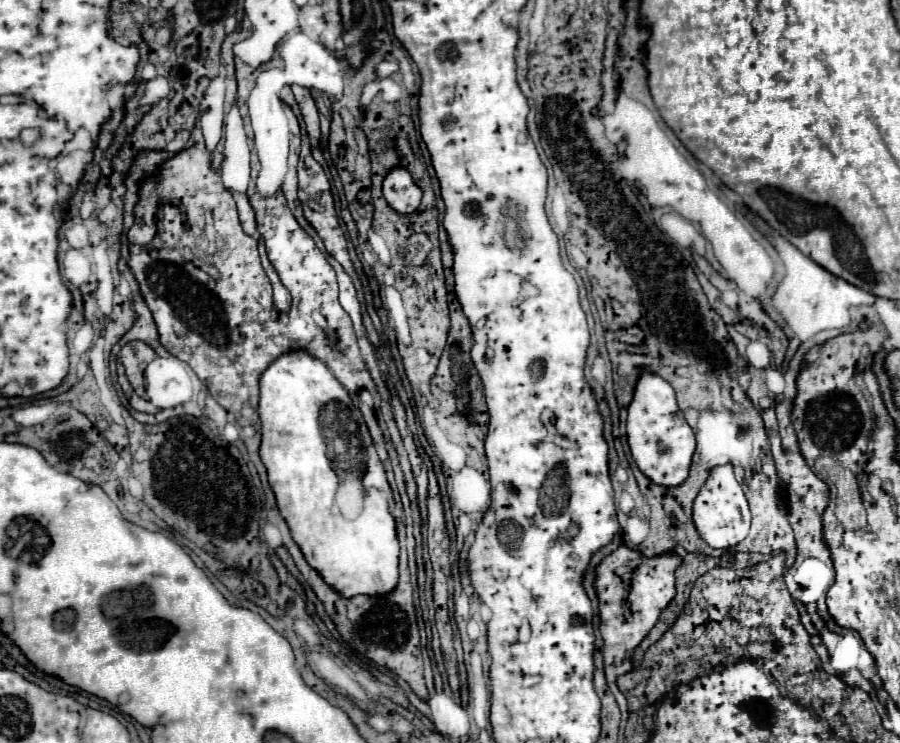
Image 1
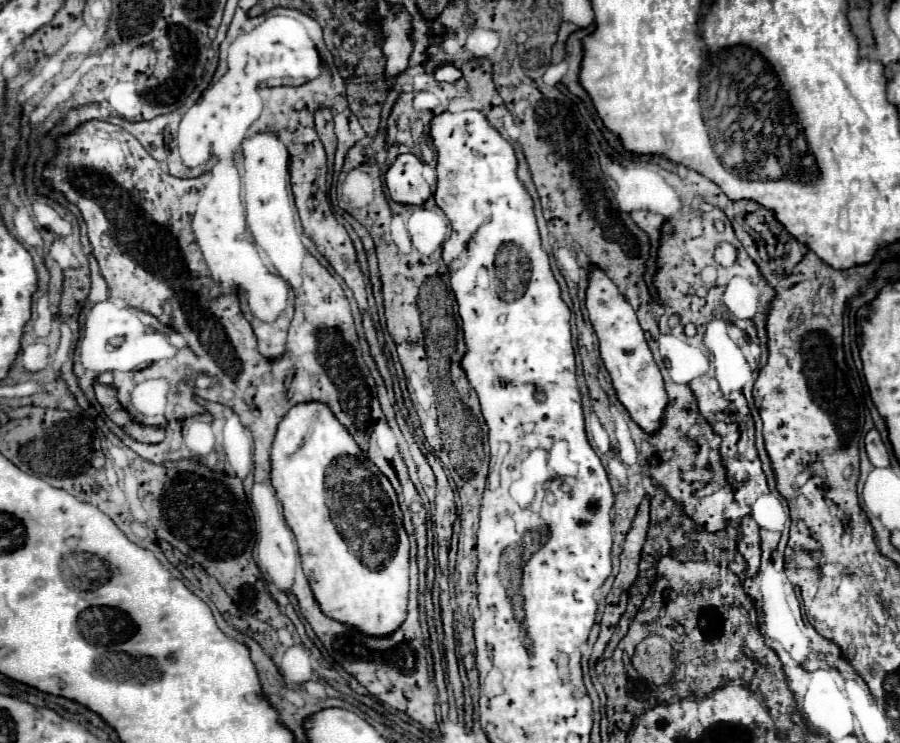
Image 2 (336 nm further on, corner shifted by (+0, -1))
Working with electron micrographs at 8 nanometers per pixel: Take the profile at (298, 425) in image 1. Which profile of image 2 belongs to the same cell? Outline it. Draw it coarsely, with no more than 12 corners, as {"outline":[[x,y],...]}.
{"outline":[[323,403],[285,415],[273,487],[321,611],[407,615],[389,479]]}

